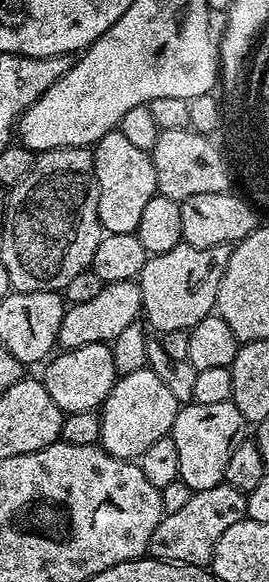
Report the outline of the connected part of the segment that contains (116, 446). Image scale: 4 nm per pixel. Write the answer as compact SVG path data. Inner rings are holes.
M150 368L118 377L112 391L106 396L106 402L100 406L101 448L105 449L108 455L125 461L141 459L144 451L148 451L148 447L152 447L156 439L167 436L173 430L179 408L172 391L164 387L164 382Z

